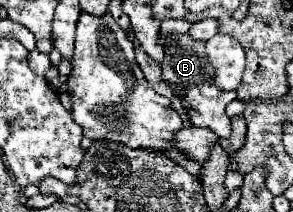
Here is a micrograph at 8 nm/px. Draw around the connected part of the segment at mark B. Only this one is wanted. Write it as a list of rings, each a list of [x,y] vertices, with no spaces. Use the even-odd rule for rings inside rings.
[[[171,33],[167,39],[159,35],[159,45],[165,49],[165,59],[159,63],[161,79],[169,83],[177,97],[181,97],[181,107],[189,115],[193,127],[205,127],[211,129],[217,137],[229,137],[231,119],[227,117],[225,107],[235,99],[235,91],[221,91],[213,83],[213,65],[205,55],[205,43],[191,39],[189,33]],[[167,39],[171,39],[169,45]]]

